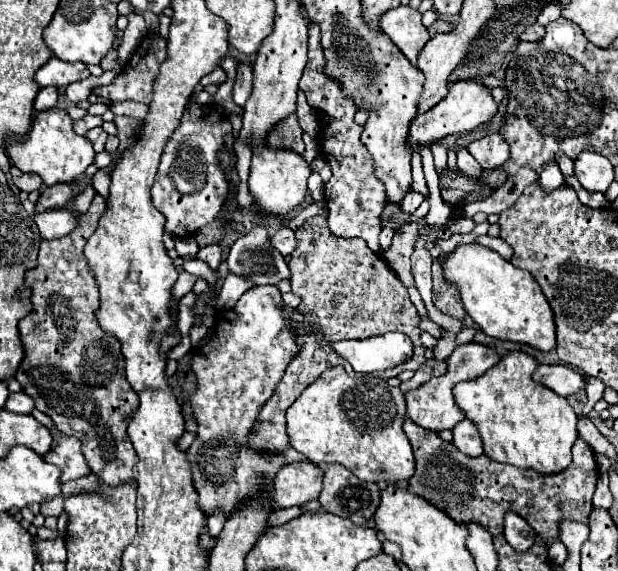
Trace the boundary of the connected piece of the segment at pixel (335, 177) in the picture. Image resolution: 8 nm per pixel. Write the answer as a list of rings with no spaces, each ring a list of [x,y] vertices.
[[[310,24],[310,42],[308,42],[308,64],[304,68],[300,90],[306,94],[310,106],[328,118],[328,122],[320,128],[318,142],[322,148],[324,160],[332,168],[332,178],[324,186],[324,198],[328,206],[328,226],[332,234],[342,238],[362,238],[366,244],[380,254],[378,236],[382,230],[382,210],[386,206],[386,190],[384,184],[374,174],[374,158],[368,154],[366,146],[360,142],[362,126],[354,122],[356,106],[352,100],[340,94],[340,86],[332,82],[332,78],[324,78],[324,58],[320,50],[320,28]]]

